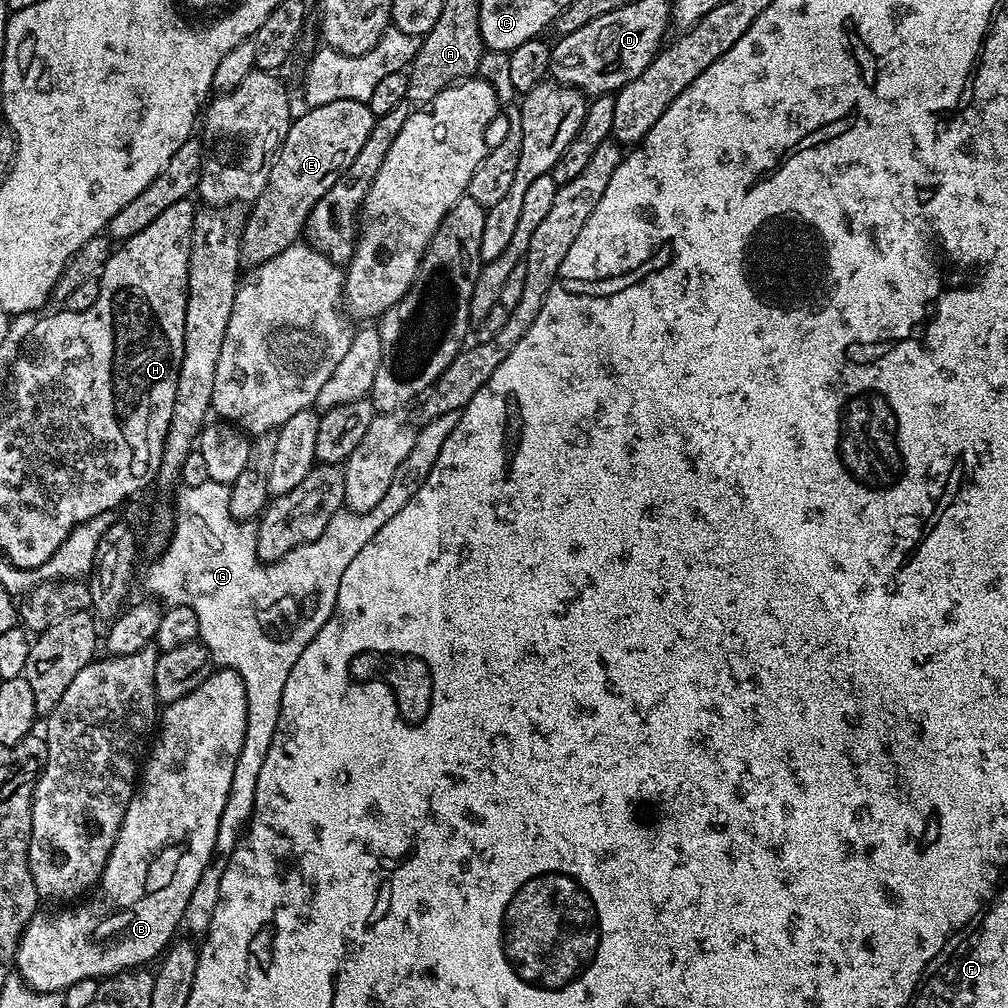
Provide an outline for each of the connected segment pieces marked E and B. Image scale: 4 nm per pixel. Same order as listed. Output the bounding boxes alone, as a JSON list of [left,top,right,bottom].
[[240,100,376,266],[14,667,246,993]]

